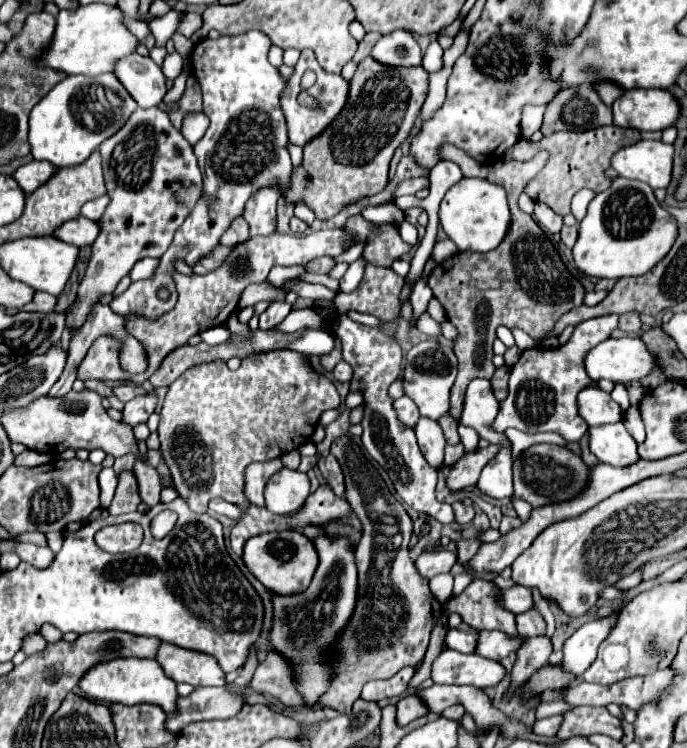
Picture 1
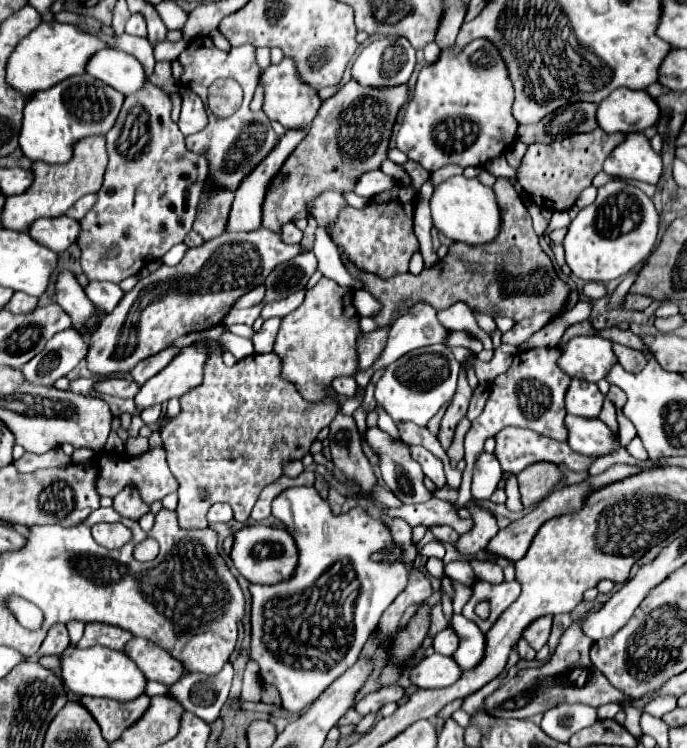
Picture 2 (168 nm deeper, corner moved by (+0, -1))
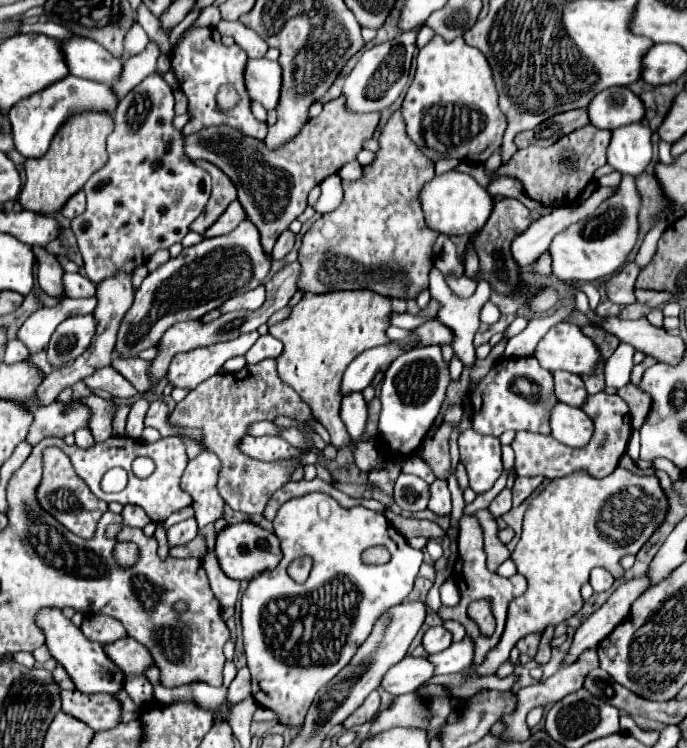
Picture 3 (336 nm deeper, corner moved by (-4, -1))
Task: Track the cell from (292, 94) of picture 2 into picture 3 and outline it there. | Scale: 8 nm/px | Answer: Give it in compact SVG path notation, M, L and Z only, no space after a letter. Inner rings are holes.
M249 59L245 69L245 85L251 101L259 101L265 109L275 109L281 89L281 65L269 59Z

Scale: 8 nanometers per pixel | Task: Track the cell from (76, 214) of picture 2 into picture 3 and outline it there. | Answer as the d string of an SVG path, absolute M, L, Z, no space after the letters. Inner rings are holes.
M79 191L73 197L69 197L69 201L61 209L61 215L67 217L67 219L73 219L73 217L77 217L77 215L83 213L83 205L85 205L85 193Z

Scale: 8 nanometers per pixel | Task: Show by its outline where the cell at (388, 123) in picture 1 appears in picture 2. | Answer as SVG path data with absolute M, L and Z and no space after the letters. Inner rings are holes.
M355 79L323 101L307 137L283 163L267 191L263 203L263 227L281 233L281 227L293 221L299 213L307 213L309 205L321 193L353 191L363 173L379 169L387 159L397 113L407 101L407 85L397 85L395 89L365 89L363 85L357 85Z

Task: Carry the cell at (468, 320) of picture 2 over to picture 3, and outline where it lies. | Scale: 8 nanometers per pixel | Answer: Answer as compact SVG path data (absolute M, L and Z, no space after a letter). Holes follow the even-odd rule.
M465 275L459 277L457 281L455 279L447 279L447 285L459 295L459 297L471 297L475 293L475 287L477 287L477 281L471 281L467 279Z

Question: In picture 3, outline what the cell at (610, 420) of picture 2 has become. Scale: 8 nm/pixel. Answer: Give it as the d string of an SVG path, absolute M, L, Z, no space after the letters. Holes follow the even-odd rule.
M597 393L597 395L589 395L581 409L591 417L591 421L595 425L595 437L591 437L591 441L583 449L571 449L555 439L549 439L549 435L519 431L515 441L511 443L511 447L515 451L517 475L521 475L521 477L541 475L545 479L557 479L557 477L575 473L579 469L585 469L593 477L601 479L615 471L619 459L623 457L623 453L627 449L629 437L631 437L631 417L629 417L627 403L619 395Z

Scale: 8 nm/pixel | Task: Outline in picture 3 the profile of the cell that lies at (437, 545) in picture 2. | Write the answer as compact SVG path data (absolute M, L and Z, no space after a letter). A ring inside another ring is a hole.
M309 493L309 495L303 495L303 497L297 497L297 499L291 499L287 501L285 505L281 505L275 521L273 521L273 533L279 537L279 545L281 545L281 553L283 553L283 559L279 561L279 565L271 571L263 571L259 577L251 579L243 597L241 597L241 627L243 627L243 645L245 645L245 657L247 657L247 667L251 671L251 693L255 697L255 701L265 707L265 709L271 709L277 713L277 721L285 727L301 727L303 725L303 719L307 715L307 709L311 707L317 691L327 685L349 661L351 657L355 655L355 649L369 637L375 621L385 613L385 609L393 607L393 605L399 605L405 601L405 597L411 593L413 589L413 581L417 577L417 571L423 563L423 551L417 551L417 549L411 549L405 541L405 537L401 533L397 533L393 529L393 525L377 511L369 511L365 507L351 507L351 509L345 509L341 507L331 495L325 495L325 493ZM373 545L385 545L391 553L391 561L387 565L365 565L361 561L361 553ZM301 555L309 555L313 559L313 569L311 569L311 575L305 583L295 583L289 575L287 575L287 565L301 557Z

